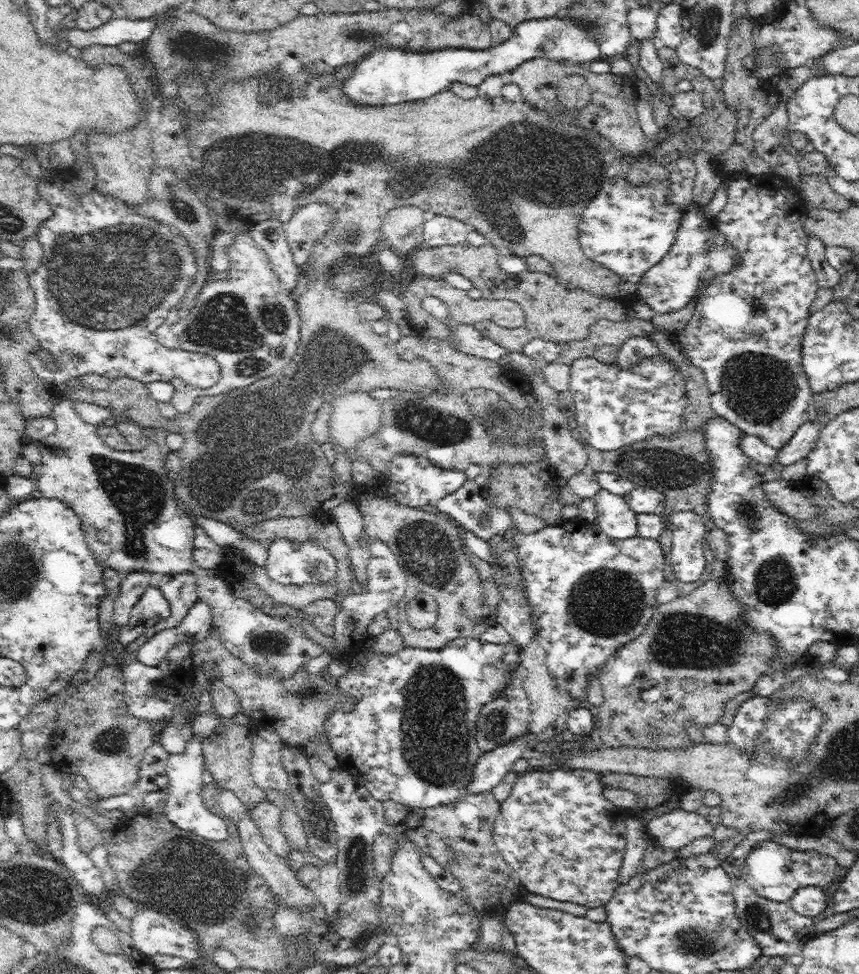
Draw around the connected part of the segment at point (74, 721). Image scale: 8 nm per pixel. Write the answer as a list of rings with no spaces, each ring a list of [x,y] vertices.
[[[104,665],[95,679],[85,681],[78,686],[77,693],[70,695],[59,707],[51,726],[50,748],[52,762],[61,771],[82,774],[91,789],[102,798],[134,793],[138,782],[138,768],[142,754],[156,741],[156,733],[149,720],[136,718],[127,711],[125,700],[125,678],[123,671],[117,666]]]

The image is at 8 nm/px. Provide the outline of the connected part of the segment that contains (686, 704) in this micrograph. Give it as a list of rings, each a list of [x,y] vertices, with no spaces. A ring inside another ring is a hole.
[[[722,579],[707,580],[672,602],[657,603],[647,629],[620,647],[612,658],[608,658],[596,676],[603,688],[603,701],[599,706],[596,723],[603,746],[650,750],[676,750],[690,746],[686,724],[693,722],[703,729],[720,723],[720,716],[724,714],[724,702],[732,700],[732,697],[741,692],[752,691],[756,680],[772,670],[776,654],[778,647],[770,634],[760,633],[744,623],[740,615],[740,601],[732,595],[732,589]],[[650,727],[660,731],[658,738],[652,738],[650,733],[630,734],[632,730],[649,732]]]

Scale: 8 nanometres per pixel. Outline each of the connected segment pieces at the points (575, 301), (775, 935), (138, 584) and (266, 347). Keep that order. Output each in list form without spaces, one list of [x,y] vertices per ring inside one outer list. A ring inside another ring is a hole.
[[[524,271],[520,294],[522,294],[521,307],[525,314],[524,326],[514,329],[504,328],[490,320],[480,321],[474,325],[480,333],[511,351],[522,352],[523,346],[526,346],[533,338],[556,341],[561,344],[584,340],[590,334],[590,326],[600,319],[614,322],[630,320],[620,300],[603,298],[581,288],[568,290],[555,279],[554,275],[544,272]]]
[[[754,831],[736,845],[734,851],[722,861],[722,865],[731,879],[731,890],[735,899],[735,913],[744,930],[748,931],[754,942],[761,948],[761,954],[766,956],[789,956],[800,955],[804,944],[814,938],[816,934],[815,922],[808,916],[797,914],[789,901],[774,901],[760,897],[745,881],[745,865],[748,854],[762,841],[770,841],[774,834],[768,831]]]
[[[128,572],[120,584],[120,592],[113,607],[112,620],[116,625],[125,625],[129,621],[132,608],[149,584],[150,572]]]
[[[250,233],[236,235],[234,243],[228,248],[228,255],[230,262],[226,278],[208,280],[197,294],[195,305],[189,314],[170,326],[171,332],[178,336],[178,346],[182,350],[210,355],[221,370],[219,382],[208,389],[192,387],[181,381],[170,381],[174,388],[171,404],[178,413],[188,413],[199,398],[223,395],[235,389],[244,390],[264,376],[276,375],[294,358],[300,342],[300,315],[295,295],[278,283],[279,278],[272,270],[267,254],[254,242]]]

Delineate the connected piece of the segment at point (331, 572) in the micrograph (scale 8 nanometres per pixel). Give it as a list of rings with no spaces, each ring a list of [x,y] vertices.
[[[275,538],[268,546],[268,558],[264,567],[272,580],[285,585],[328,584],[337,575],[336,557],[316,541],[294,544],[285,538]]]

